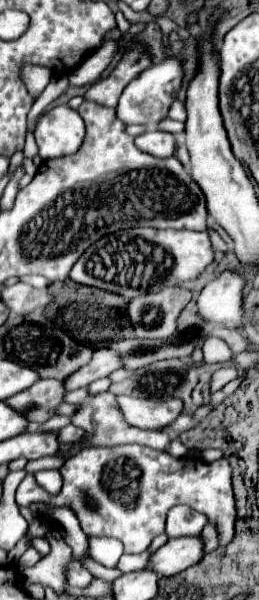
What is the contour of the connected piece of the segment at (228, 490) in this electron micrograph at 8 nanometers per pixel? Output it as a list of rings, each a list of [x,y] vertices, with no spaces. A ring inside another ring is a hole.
[[[124,444],[124,446],[100,446],[100,448],[84,448],[76,456],[68,458],[64,466],[60,468],[62,474],[62,492],[58,496],[48,494],[43,488],[38,486],[32,474],[27,475],[19,484],[16,490],[16,502],[21,506],[30,506],[34,502],[48,502],[56,506],[72,506],[72,512],[78,516],[82,530],[88,536],[112,536],[118,538],[128,554],[138,554],[146,552],[150,542],[164,532],[164,522],[166,522],[166,512],[172,506],[186,504],[194,508],[196,512],[204,514],[210,524],[216,526],[218,530],[218,542],[220,546],[226,546],[232,536],[234,536],[234,518],[236,518],[236,508],[234,508],[234,492],[232,492],[232,480],[230,480],[230,464],[226,458],[220,458],[216,462],[202,462],[202,460],[174,460],[168,452],[156,452],[148,446],[142,444]],[[82,494],[88,494],[96,498],[102,504],[102,512],[88,512],[88,508],[82,502]]]

